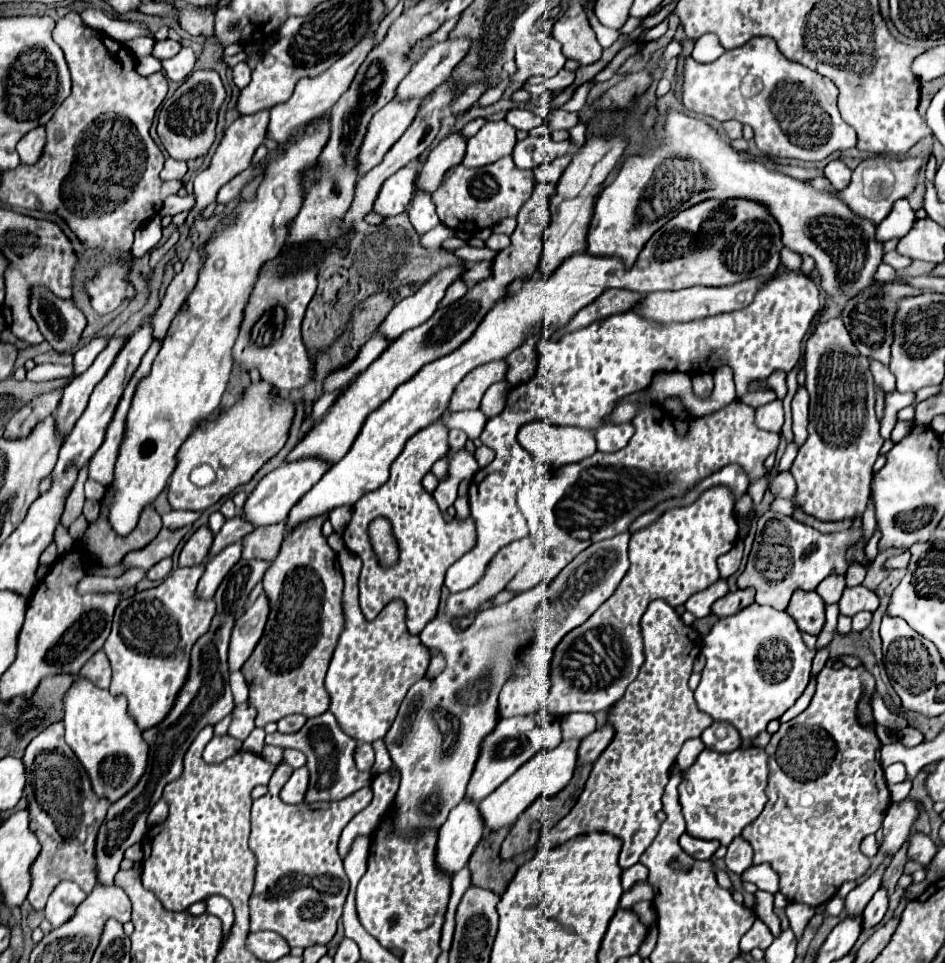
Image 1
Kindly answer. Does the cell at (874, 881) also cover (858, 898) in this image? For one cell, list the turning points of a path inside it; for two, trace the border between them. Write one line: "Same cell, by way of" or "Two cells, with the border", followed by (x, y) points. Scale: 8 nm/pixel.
Same cell, by way of (866, 890)

